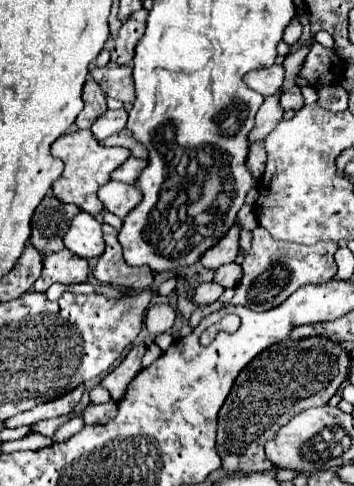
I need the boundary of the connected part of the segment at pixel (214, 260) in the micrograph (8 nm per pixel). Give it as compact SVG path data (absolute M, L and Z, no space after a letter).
M235 224L233 230L229 230L229 234L225 234L225 238L221 238L221 242L217 242L217 246L209 248L201 256L201 264L205 268L219 268L227 262L233 262L239 252L239 232L241 232L241 228Z

